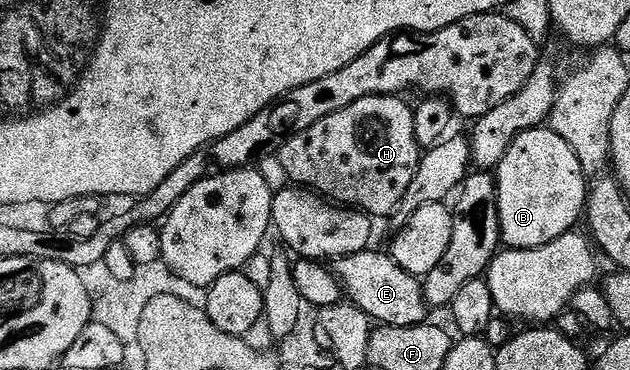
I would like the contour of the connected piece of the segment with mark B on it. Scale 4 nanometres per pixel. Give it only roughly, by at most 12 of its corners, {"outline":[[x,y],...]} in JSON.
{"outline":[[550,126],[497,168],[499,233],[516,251],[568,234],[588,176]]}

